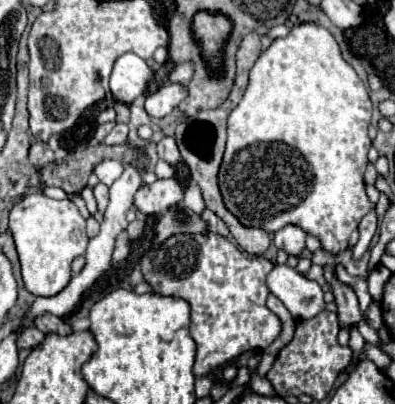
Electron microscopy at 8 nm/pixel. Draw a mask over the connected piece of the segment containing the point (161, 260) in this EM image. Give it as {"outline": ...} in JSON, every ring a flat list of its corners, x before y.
{"outline":[[212,231,172,235,142,257,140,271,152,293,180,297,190,303,190,335,196,341,196,377,206,377,214,371,214,383,226,383,222,371,232,365,234,359,246,351,264,351,278,339,282,323,278,315,266,307,266,297,270,295,266,275,272,267,268,259,248,257,230,239]]}

